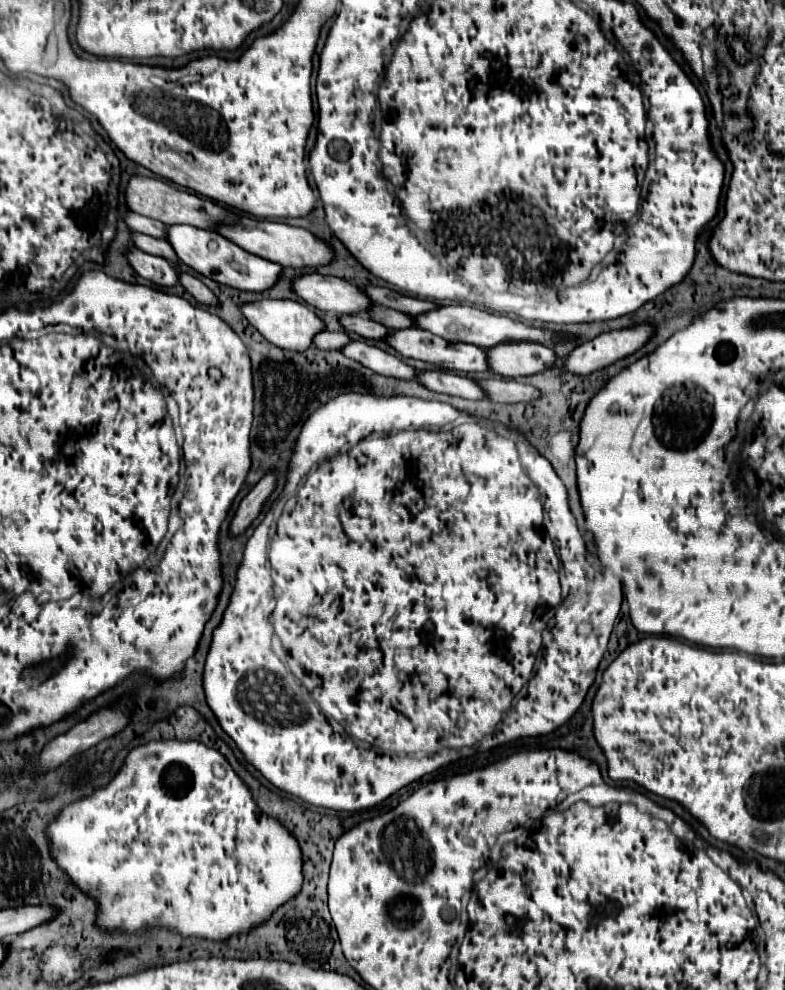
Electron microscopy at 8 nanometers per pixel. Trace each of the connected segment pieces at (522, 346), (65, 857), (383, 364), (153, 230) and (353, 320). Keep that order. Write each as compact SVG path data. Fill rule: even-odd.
M504 343L488 351L490 369L504 377L528 377L538 375L556 363L556 353L550 347L538 343Z
M150 741L148 745L136 747L130 751L126 757L120 773L102 789L92 793L88 799L78 801L70 807L66 807L54 823L48 825L46 833L50 835L52 843L52 855L56 857L58 865L72 877L78 877L78 887L98 903L98 915L96 925L104 929L138 929L142 925L164 925L170 929L180 929L182 935L194 935L194 937L206 937L214 941L228 939L234 933L244 933L250 931L252 927L260 925L270 917L270 913L292 899L302 885L302 853L296 843L296 839L276 821L266 817L264 813L258 813L258 807L252 799L250 789L244 785L242 779L232 771L228 761L214 749L208 749L202 743L196 741ZM220 763L226 769L224 777L216 777L212 773L212 765Z
M354 341L354 343L348 343L342 353L350 359L356 359L360 361L364 367L372 369L374 373L380 373L384 377L396 377L396 379L416 379L418 377L418 369L404 363L400 357L388 353L388 351L382 351L374 345L368 345L364 341Z
M134 211L126 213L126 223L136 233L144 233L144 235L150 235L150 237L156 237L156 239L166 239L168 237L168 225L158 223L154 219L148 219L148 217L142 217Z
M346 315L346 317L342 317L342 327L348 331L354 331L366 339L376 339L376 341L384 341L390 333L388 327L384 327L382 323L374 321L368 315L356 315L356 317Z

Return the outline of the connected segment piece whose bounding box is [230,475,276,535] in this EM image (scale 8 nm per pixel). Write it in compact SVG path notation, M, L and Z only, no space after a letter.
M266 475L266 479L262 479L238 505L238 511L234 515L234 519L230 521L230 535L240 535L242 531L246 531L246 527L258 517L258 513L262 511L264 501L274 493L276 481L274 475Z

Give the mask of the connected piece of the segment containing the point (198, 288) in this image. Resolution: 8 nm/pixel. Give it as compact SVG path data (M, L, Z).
M182 273L182 275L180 275L180 283L186 287L186 291L188 291L198 303L208 305L208 307L214 307L214 309L220 305L218 299L216 299L216 295L214 295L200 279L196 279L196 277L188 275L188 273Z

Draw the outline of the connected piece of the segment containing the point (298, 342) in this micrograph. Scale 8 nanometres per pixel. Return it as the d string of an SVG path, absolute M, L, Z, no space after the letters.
M264 299L264 301L256 301L256 303L246 303L242 307L242 313L268 343L272 343L280 349L298 351L298 353L306 351L312 345L314 335L318 335L326 329L324 321L306 303L298 303L298 301L290 301L290 299L276 299L276 301Z

